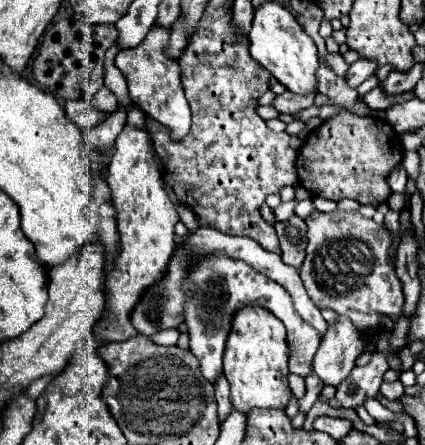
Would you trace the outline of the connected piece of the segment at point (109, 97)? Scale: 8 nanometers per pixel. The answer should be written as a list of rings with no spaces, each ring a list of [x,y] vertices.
[[[102,86],[102,88],[96,92],[96,96],[92,98],[92,104],[94,104],[98,110],[114,112],[114,110],[116,110],[118,100],[116,100],[116,94],[114,94],[112,90],[108,90],[106,86]]]

